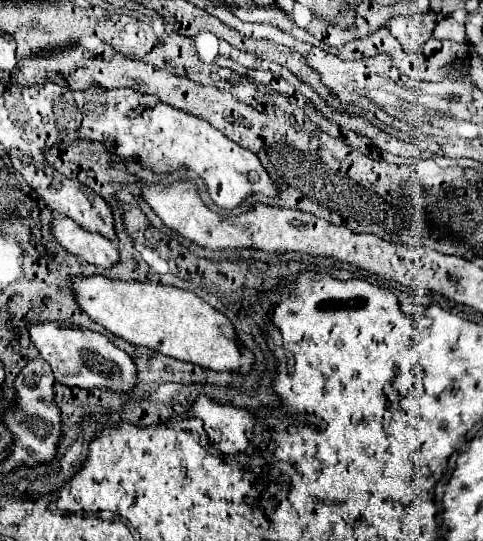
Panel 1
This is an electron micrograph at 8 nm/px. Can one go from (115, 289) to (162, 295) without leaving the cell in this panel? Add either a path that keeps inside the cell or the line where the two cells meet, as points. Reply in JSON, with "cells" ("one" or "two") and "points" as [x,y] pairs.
{"cells":"one","points":[[139,298]]}

